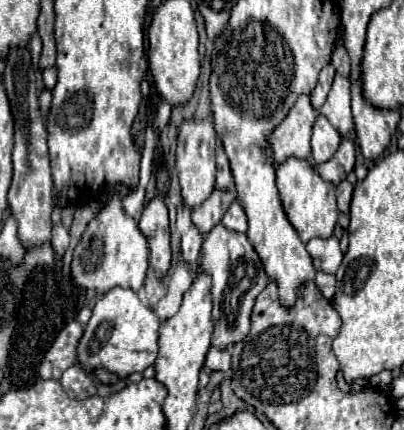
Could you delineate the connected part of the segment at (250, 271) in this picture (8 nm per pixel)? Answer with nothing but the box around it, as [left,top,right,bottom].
[199,223,267,349]

